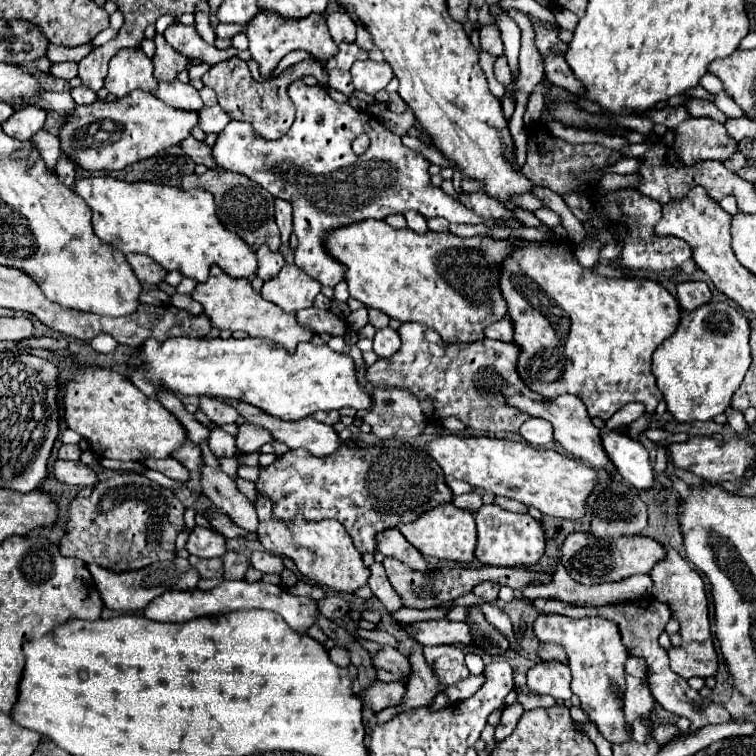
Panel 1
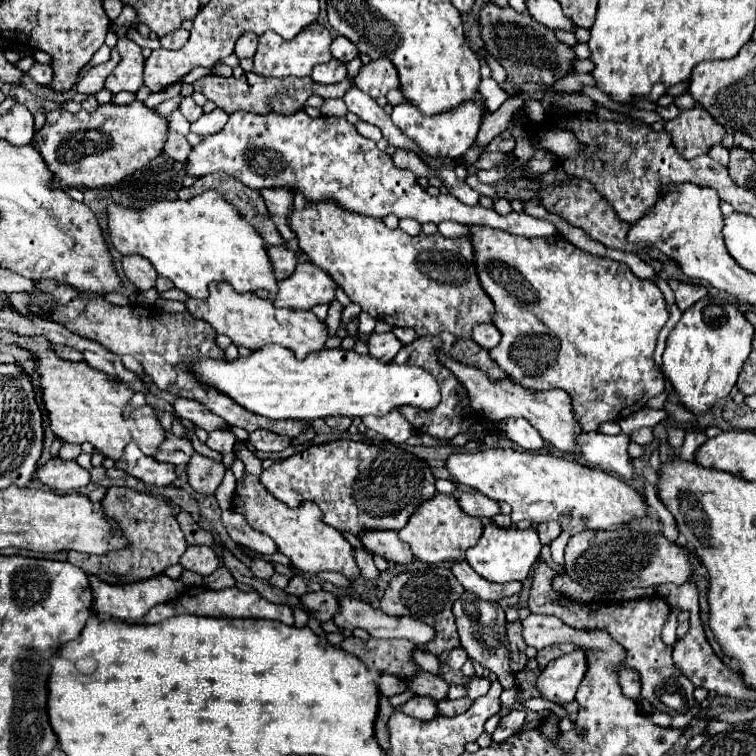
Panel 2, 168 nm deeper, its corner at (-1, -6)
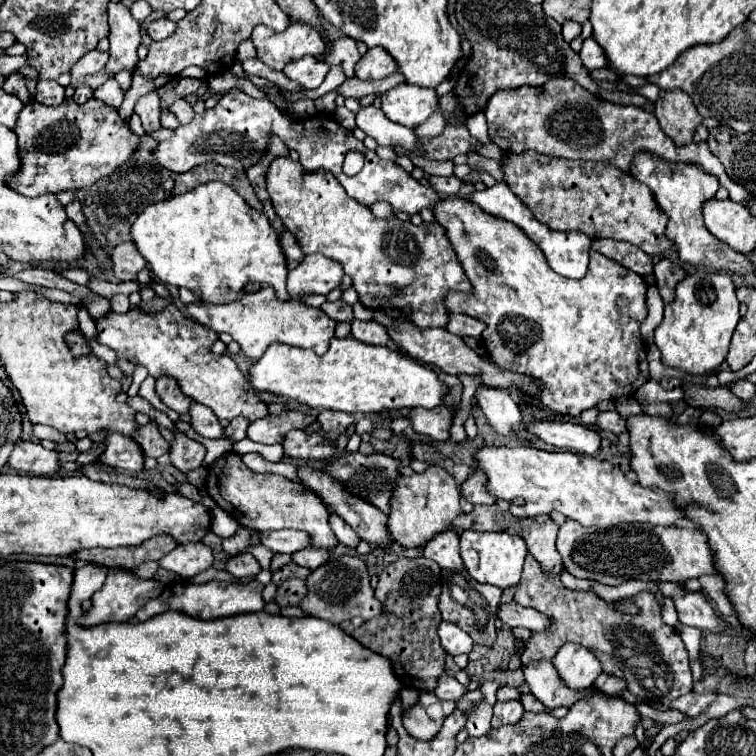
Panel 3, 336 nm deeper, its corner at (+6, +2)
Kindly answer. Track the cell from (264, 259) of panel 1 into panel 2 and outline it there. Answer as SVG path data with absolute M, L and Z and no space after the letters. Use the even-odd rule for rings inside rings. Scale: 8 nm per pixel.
M279 245L279 247L267 247L267 255L273 263L273 271L275 271L275 279L287 279L291 275L291 271L295 269L295 265L299 263L295 253L287 247L287 245Z

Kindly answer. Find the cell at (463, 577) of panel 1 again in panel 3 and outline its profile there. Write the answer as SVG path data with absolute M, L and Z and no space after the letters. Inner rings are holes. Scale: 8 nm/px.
M398 559L390 563L378 577L376 599L382 603L384 613L373 618L352 633L364 647L390 657L394 671L404 687L434 691L438 679L444 675L446 651L438 639L438 623L442 621L438 611L438 597L442 591L440 567L430 559Z

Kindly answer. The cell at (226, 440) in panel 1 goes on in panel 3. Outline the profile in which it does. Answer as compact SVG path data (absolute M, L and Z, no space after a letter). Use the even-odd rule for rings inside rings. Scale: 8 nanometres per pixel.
M198 403L190 405L190 425L194 427L196 433L200 433L202 437L208 439L220 439L224 429L220 427L216 415L212 415L212 411L208 411L208 407L200 407Z

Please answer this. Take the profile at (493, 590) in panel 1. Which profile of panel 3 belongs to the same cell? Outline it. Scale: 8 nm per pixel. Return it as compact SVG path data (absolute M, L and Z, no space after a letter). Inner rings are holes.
M454 529L444 531L440 535L434 535L424 547L422 547L422 557L436 561L444 569L454 569L458 571L462 567L460 563L460 549L458 549L458 535Z

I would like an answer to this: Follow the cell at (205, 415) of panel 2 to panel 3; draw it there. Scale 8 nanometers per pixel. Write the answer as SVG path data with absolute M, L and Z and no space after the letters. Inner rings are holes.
M162 375L160 379L156 379L156 393L176 413L188 413L188 407L192 401L180 391L180 385L176 383L176 379L170 379L168 375Z

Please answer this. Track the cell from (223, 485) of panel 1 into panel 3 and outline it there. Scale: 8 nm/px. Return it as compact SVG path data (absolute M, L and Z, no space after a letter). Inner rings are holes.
M178 429L174 431L174 439L170 445L170 463L178 471L188 473L200 467L204 461L204 455L206 455L206 449L198 441L192 441L190 437L186 437L186 433Z

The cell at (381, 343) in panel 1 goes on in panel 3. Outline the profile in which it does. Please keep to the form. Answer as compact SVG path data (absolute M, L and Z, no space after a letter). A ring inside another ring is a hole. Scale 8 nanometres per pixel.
M354 321L352 323L352 335L354 339L362 341L362 343L370 343L370 345L388 345L388 333L384 331L384 327L376 321Z

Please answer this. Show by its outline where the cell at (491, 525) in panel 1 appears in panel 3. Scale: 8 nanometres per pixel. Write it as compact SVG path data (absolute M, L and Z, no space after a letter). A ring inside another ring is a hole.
M464 531L460 535L460 553L466 571L470 577L474 577L478 583L496 585L500 589L516 587L522 575L522 565L526 557L524 539L508 533L480 533L480 531Z

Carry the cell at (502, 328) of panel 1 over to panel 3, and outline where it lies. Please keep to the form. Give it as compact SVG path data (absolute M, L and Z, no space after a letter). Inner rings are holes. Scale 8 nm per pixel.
M450 315L446 329L460 337L480 337L484 331L484 323L468 317L468 315Z

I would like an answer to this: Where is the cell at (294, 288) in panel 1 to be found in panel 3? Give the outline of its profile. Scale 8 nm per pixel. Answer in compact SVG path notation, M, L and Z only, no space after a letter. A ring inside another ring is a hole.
M320 253L306 255L304 261L288 273L288 293L300 297L306 293L328 295L332 289L340 287L344 277L342 265Z

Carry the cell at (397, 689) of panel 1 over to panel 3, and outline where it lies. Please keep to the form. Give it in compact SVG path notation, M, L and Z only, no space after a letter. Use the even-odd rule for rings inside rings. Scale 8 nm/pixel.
M424 691L420 693L420 701L406 711L404 715L404 727L414 733L412 737L420 739L420 741L426 741L426 739L432 739L444 719L456 709L456 703L452 701L442 701L438 699L436 695L430 695L430 691Z

